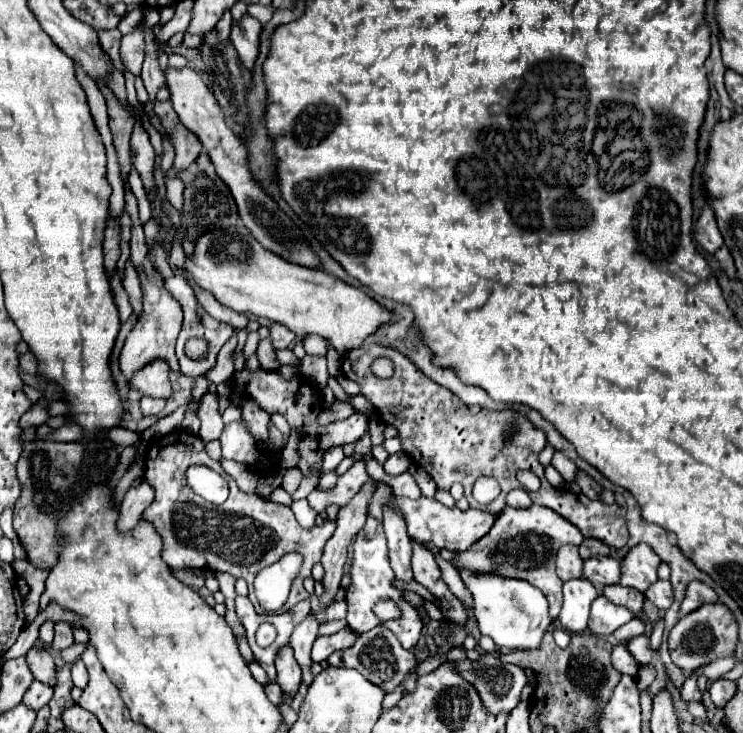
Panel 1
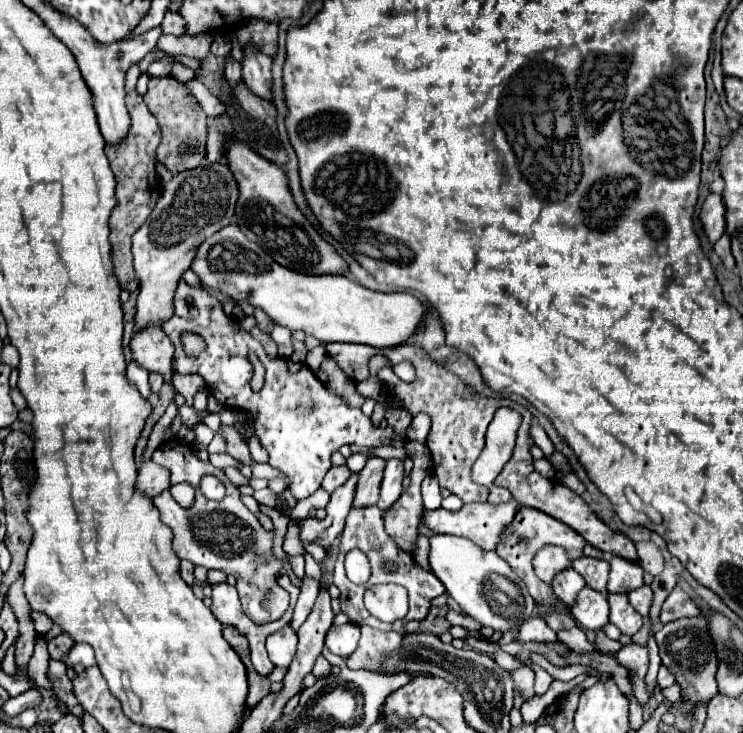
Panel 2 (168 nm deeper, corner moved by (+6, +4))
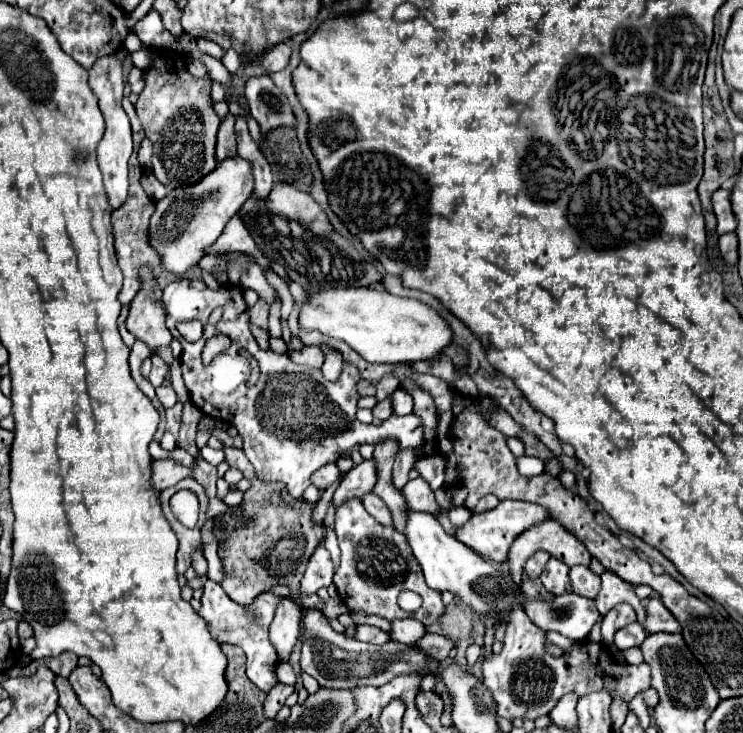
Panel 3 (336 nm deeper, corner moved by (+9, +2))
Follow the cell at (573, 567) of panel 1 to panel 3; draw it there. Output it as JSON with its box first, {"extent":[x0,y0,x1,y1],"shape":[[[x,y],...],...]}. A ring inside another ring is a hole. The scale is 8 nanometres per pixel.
{"extent":[524,551,550,579],"shape":[[[536,551],[536,553],[526,561],[526,565],[524,565],[526,575],[528,575],[530,579],[540,577],[540,573],[544,571],[544,565],[548,563],[548,559],[550,559],[550,553],[546,553],[546,551]]]}

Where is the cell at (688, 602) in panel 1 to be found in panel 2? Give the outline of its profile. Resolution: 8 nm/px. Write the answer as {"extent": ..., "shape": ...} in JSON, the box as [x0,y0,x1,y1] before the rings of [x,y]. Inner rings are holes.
{"extent":[661,585,699,623],"shape":[[[679,585],[671,591],[671,595],[667,597],[667,601],[663,603],[661,609],[661,621],[669,623],[681,617],[691,617],[691,615],[699,615],[699,599],[691,597],[689,593],[685,593]]]}

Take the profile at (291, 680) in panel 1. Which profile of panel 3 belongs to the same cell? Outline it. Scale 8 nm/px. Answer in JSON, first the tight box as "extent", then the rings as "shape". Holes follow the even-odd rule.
{"extent":[270,599,302,661],"shape":[[[282,599],[276,607],[274,621],[270,623],[270,641],[278,651],[280,661],[288,661],[300,637],[302,609],[292,599]]]}

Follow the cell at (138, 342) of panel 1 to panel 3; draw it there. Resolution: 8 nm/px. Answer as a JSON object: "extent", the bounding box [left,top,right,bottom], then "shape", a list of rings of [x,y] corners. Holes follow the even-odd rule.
{"extent":[150,155,252,275],"shape":[[[240,155],[224,159],[200,183],[174,189],[156,203],[156,213],[150,221],[150,243],[162,257],[162,267],[182,275],[202,259],[202,249],[212,245],[224,231],[234,213],[240,211],[244,201],[252,195],[252,163]]]}

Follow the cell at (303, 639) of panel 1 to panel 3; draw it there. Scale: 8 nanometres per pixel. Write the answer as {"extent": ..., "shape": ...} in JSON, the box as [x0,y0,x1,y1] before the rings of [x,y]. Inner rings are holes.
{"extent":[300,545,334,595],"shape":[[[318,545],[316,551],[312,553],[310,561],[308,561],[306,573],[302,577],[300,593],[302,595],[316,593],[320,587],[330,585],[332,583],[332,577],[334,577],[334,563],[330,559],[330,553],[326,551],[324,545]]]}

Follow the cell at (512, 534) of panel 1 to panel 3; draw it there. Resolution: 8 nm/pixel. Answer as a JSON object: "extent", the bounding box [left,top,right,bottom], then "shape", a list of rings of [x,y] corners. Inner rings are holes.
{"extent":[508,521,592,579],"shape":[[[544,521],[540,525],[534,525],[532,529],[528,529],[528,533],[522,533],[510,549],[510,557],[508,557],[508,565],[512,571],[512,579],[522,579],[522,571],[524,571],[524,561],[536,553],[536,551],[548,551],[552,556],[562,560],[569,567],[582,564],[590,565],[592,555],[588,553],[588,549],[582,545],[582,541],[578,541],[568,529],[564,529],[560,523],[556,521]]]}

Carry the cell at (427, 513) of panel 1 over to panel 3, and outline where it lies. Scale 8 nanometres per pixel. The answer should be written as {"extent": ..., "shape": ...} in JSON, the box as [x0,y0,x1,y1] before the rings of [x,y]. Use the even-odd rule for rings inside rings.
{"extent":[456,501,550,563],"shape":[[[500,501],[496,509],[488,511],[488,513],[480,513],[480,515],[472,515],[470,521],[460,527],[456,531],[456,537],[472,547],[476,553],[480,553],[482,557],[490,559],[492,563],[502,563],[508,559],[508,551],[510,551],[510,545],[512,541],[522,535],[526,529],[530,529],[532,525],[538,525],[542,521],[550,519],[550,513],[542,507],[542,505],[536,505],[536,503],[526,503],[526,501]]]}

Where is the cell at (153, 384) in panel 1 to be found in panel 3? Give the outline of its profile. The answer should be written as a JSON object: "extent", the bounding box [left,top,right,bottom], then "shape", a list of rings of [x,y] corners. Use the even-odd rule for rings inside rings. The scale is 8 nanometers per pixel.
{"extent":[126,267,172,351],"shape":[[[140,267],[140,289],[130,303],[126,329],[154,351],[170,345],[172,335],[166,327],[166,309],[162,303],[162,289],[156,283],[152,269]]]}

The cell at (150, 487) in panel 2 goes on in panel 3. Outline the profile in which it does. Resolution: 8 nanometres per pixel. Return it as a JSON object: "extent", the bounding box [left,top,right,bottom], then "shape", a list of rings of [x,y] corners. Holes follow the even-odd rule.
{"extent":[152,459,190,491],"shape":[[[162,459],[162,461],[154,461],[152,463],[152,469],[154,469],[154,475],[152,475],[152,483],[156,489],[164,491],[166,487],[172,487],[176,485],[180,479],[184,477],[190,477],[190,471],[180,465],[178,461],[172,461],[172,459]]]}

